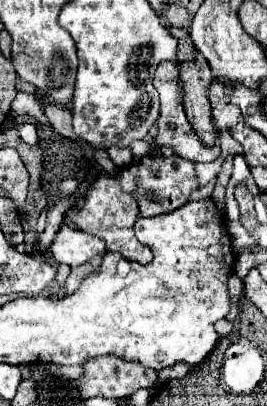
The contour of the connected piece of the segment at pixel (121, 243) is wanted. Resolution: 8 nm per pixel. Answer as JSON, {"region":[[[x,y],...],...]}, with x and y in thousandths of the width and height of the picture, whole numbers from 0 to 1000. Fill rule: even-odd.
{"region":[[[386,429],[341,458],[341,468],[318,488],[318,507],[281,532],[281,552],[311,571],[333,571],[363,586],[386,586],[401,596],[401,616],[431,616],[476,640],[506,640],[521,650],[558,650],[566,616],[551,606],[536,606],[498,576],[498,552],[506,552],[513,532],[521,532],[521,512],[513,512],[513,498],[498,493],[498,483],[453,473],[446,443],[431,433]]]}

